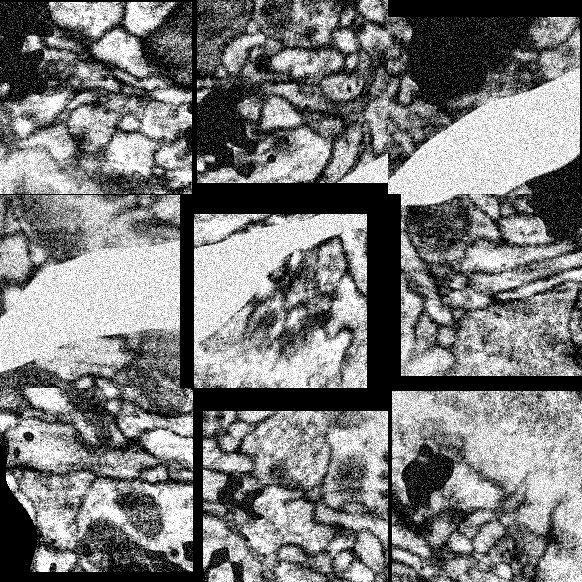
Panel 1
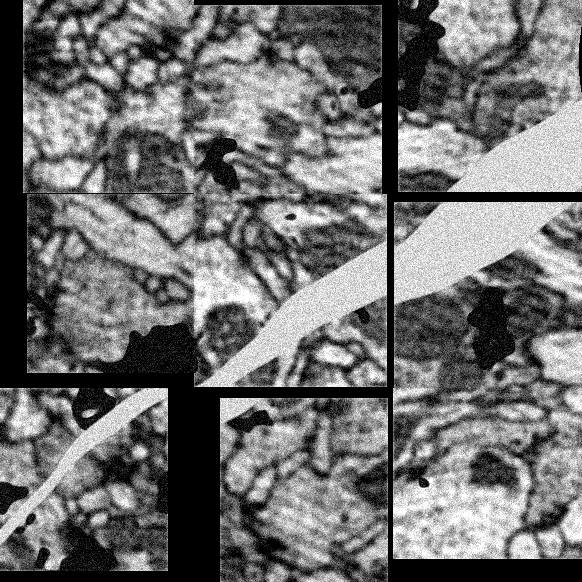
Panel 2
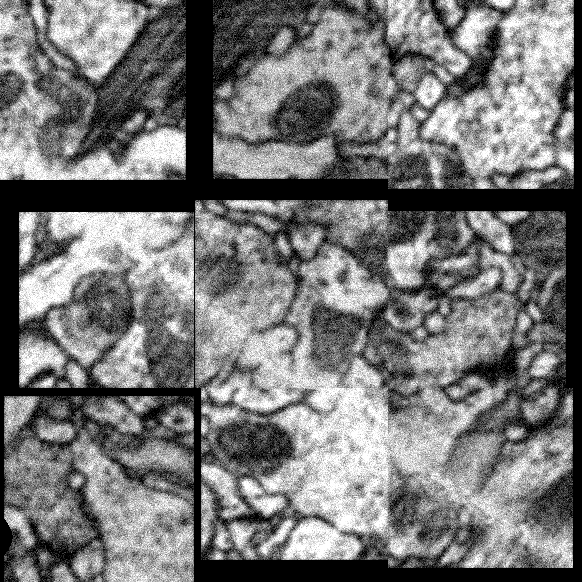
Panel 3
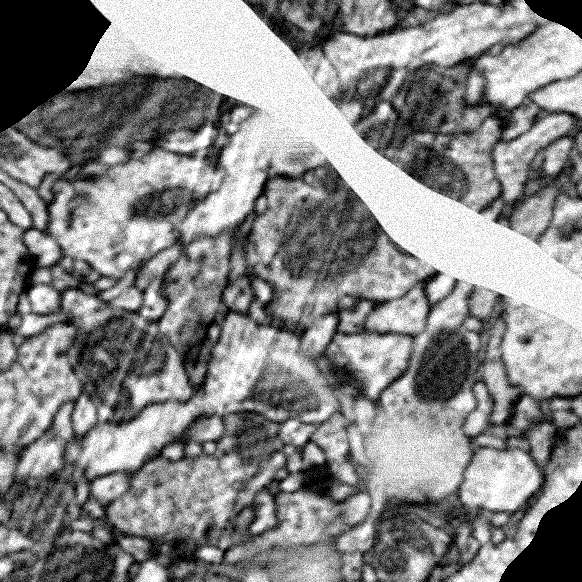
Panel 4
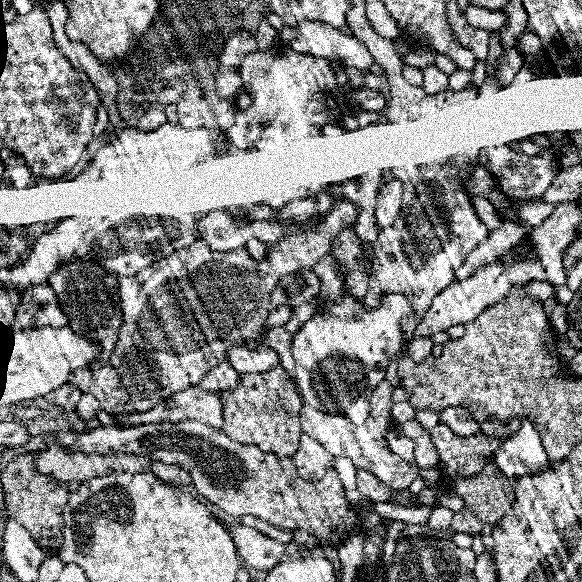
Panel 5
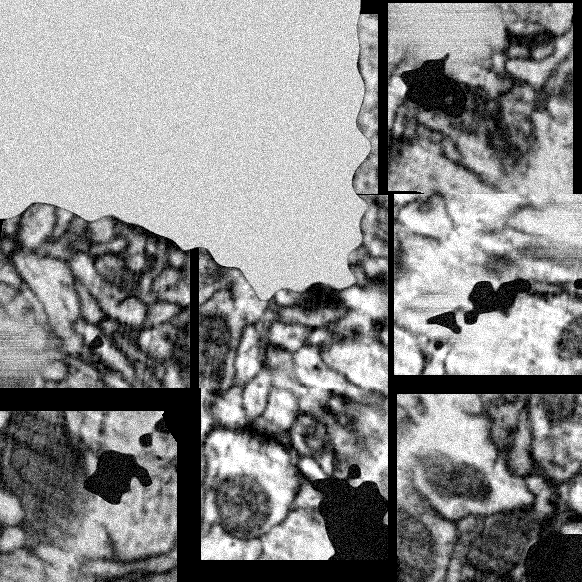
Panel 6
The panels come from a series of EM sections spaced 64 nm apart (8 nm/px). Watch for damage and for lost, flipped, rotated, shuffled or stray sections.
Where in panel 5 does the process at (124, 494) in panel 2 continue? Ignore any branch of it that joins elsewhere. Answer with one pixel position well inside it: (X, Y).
(440, 518)

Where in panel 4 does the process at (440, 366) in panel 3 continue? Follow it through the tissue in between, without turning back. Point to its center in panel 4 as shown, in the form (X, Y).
(182, 505)

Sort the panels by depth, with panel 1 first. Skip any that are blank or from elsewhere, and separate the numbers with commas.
1, 6, 5, 2, 4, 3

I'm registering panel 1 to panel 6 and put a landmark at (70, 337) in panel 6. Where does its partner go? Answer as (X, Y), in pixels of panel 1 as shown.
(577, 270)

